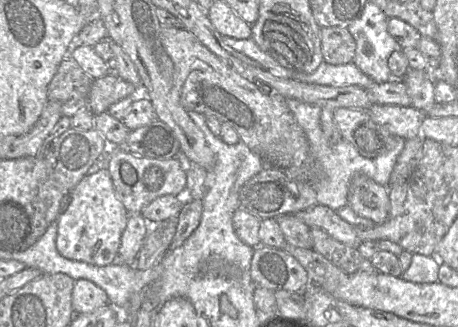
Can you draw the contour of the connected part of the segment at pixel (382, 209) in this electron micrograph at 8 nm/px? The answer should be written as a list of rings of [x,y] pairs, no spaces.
[[[363,173],[352,176],[348,186],[347,205],[359,216],[372,220],[376,225],[384,223],[390,212],[388,187],[376,183]]]

